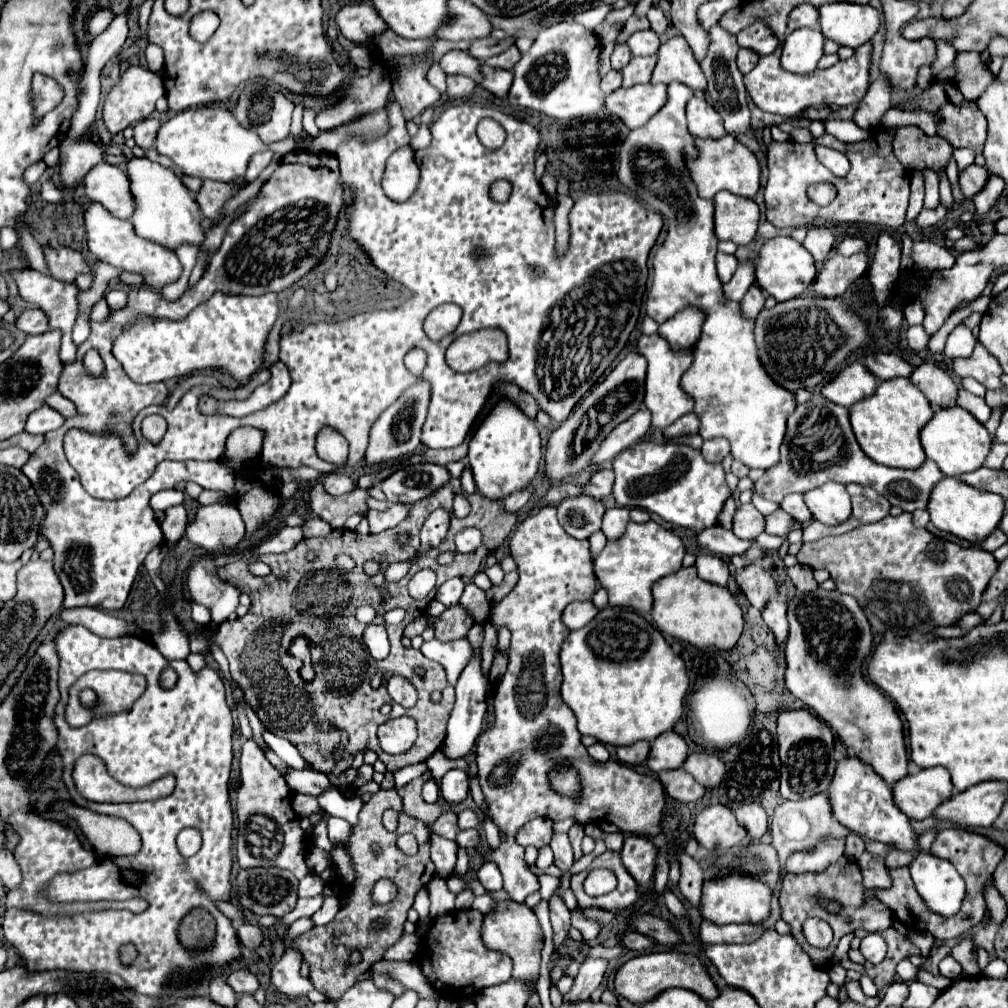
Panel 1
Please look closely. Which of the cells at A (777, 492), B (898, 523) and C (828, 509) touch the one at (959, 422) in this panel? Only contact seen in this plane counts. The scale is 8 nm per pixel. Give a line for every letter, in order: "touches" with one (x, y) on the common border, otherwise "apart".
A: touches (937, 466)
B: apart
C: apart

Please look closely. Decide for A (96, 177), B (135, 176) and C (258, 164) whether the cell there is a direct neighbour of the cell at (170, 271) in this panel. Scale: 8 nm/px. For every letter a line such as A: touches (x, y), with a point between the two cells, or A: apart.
A: touches (109, 211)
B: touches (149, 239)
C: apart

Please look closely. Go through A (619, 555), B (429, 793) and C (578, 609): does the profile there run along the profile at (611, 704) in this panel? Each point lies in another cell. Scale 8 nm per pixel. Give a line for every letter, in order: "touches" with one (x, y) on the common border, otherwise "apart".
A: touches (620, 606)
B: apart
C: touches (587, 622)

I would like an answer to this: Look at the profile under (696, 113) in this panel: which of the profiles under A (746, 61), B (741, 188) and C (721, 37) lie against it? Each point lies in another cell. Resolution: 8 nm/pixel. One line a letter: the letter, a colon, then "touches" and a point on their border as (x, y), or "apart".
A: apart
B: touches (710, 138)
C: touches (717, 113)

